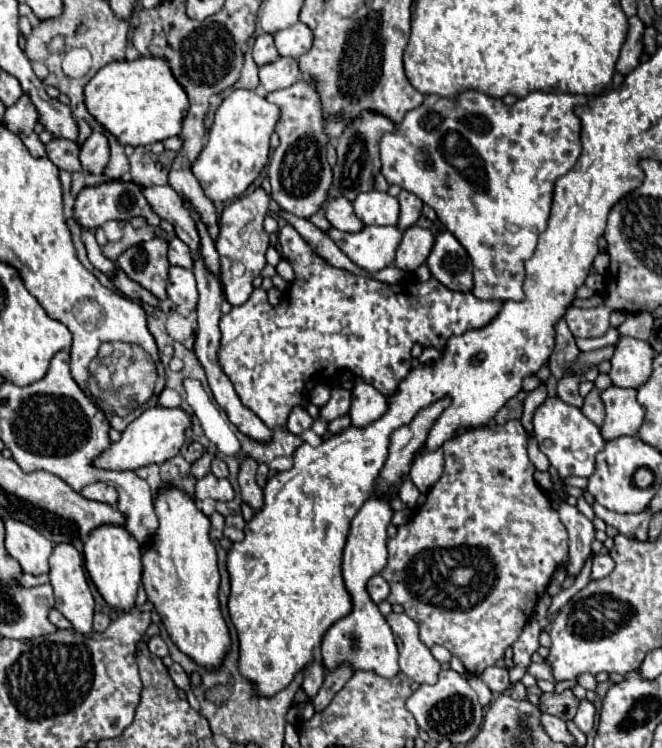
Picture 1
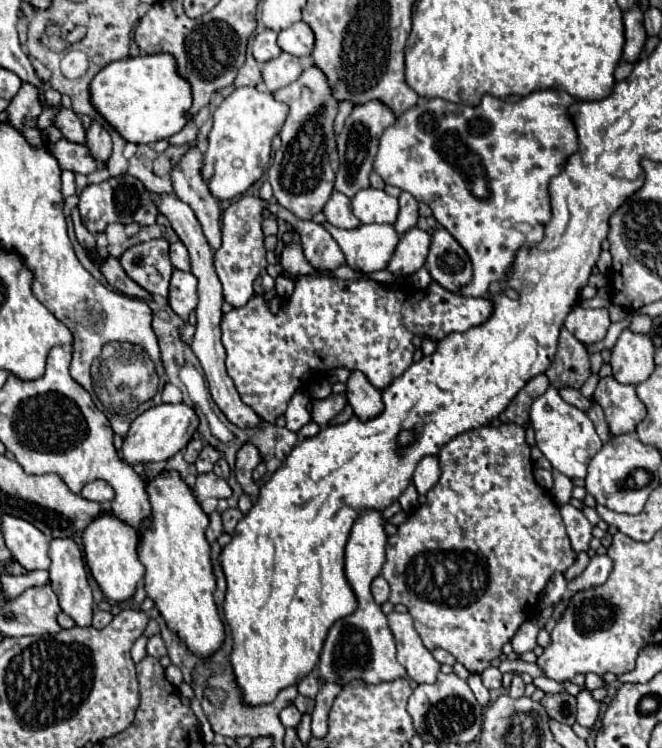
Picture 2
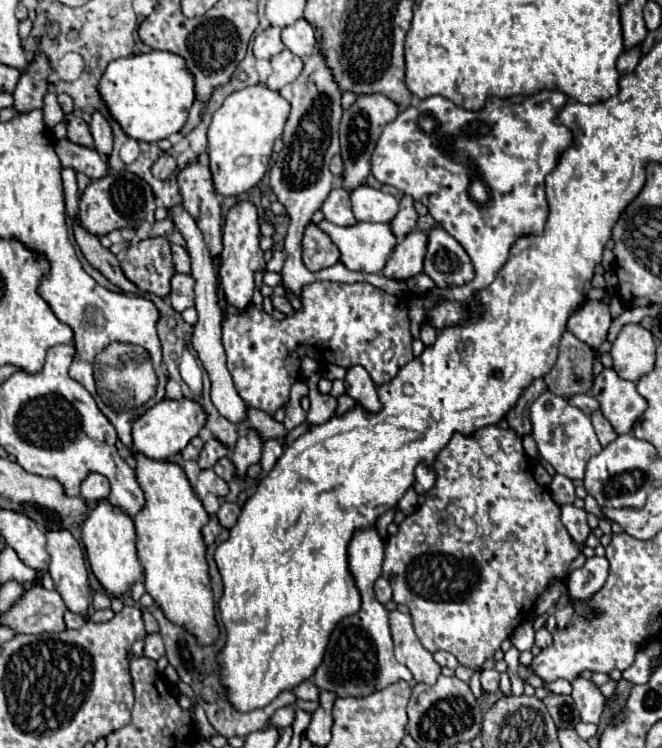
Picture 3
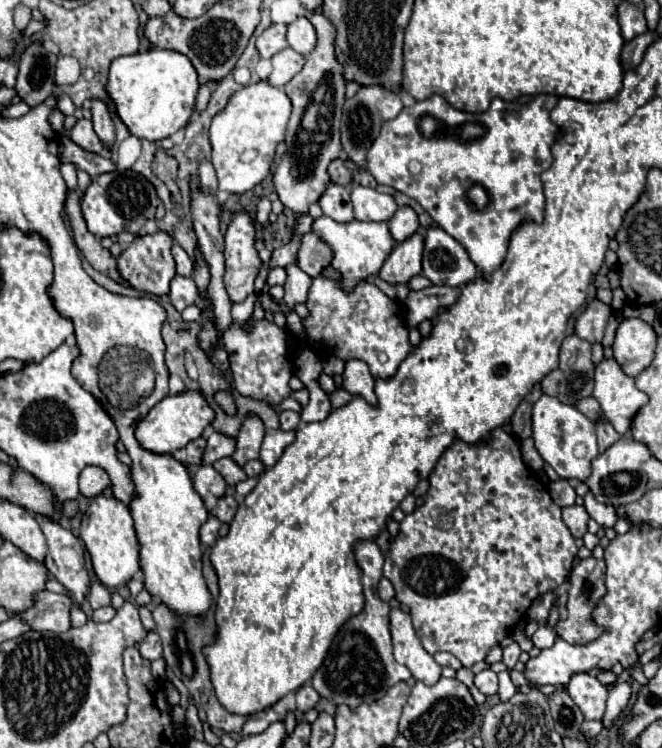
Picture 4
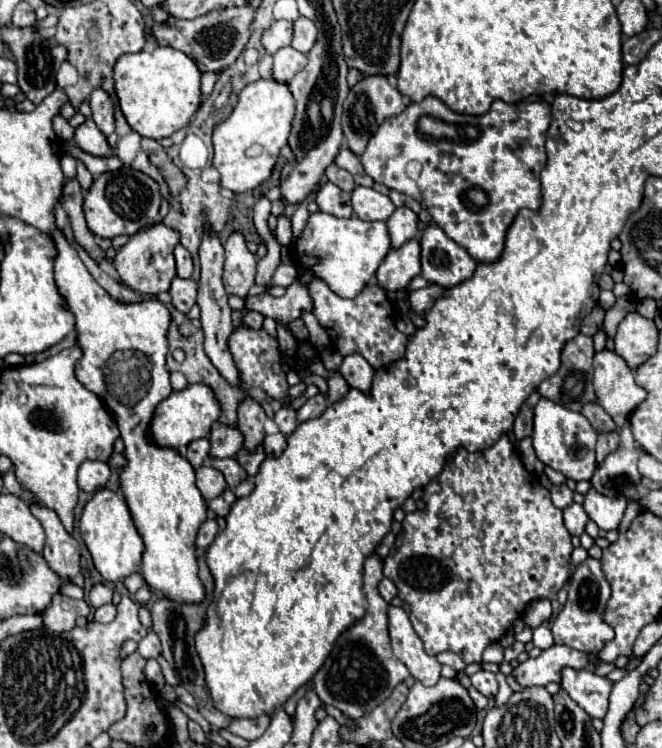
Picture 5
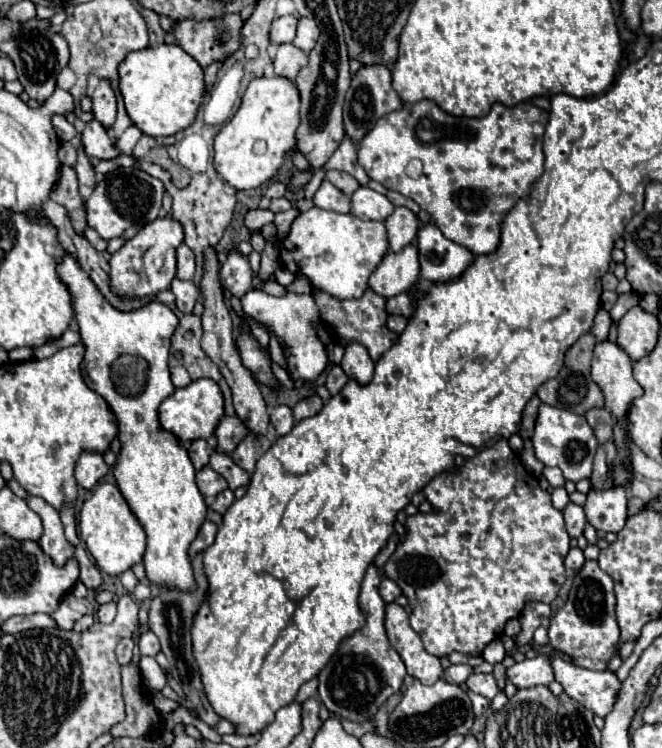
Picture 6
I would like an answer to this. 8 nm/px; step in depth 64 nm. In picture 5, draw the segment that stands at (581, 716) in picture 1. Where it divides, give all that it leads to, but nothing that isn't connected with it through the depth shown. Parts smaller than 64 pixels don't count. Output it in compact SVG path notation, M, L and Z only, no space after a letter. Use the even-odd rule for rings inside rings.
M564 668L562 672L562 688L590 718L604 718L612 686L614 684L608 678L596 676L592 670Z

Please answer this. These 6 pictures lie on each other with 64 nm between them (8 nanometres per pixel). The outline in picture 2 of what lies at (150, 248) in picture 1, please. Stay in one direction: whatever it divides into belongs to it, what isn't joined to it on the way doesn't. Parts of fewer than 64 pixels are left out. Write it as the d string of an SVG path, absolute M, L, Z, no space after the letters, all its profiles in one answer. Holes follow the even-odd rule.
M164 238L140 242L128 248L120 256L120 264L124 272L144 290L162 298L168 296L172 264L168 260L168 242Z

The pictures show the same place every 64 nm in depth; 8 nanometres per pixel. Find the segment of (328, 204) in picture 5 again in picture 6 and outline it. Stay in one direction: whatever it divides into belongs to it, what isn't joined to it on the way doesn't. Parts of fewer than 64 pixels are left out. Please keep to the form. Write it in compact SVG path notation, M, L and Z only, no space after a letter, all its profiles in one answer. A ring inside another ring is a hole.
M324 178L322 186L318 188L318 192L314 196L314 204L322 210L330 210L330 212L338 212L338 214L348 214L350 212L350 198L344 192L340 192L326 178Z

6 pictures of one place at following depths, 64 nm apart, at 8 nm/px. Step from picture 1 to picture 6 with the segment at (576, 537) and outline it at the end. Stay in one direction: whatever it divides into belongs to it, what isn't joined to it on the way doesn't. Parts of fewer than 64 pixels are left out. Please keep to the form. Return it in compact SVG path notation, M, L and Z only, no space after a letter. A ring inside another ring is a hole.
M570 502L564 508L564 522L566 522L566 530L572 538L580 538L584 532L584 524L586 524L586 514L582 510L582 506Z

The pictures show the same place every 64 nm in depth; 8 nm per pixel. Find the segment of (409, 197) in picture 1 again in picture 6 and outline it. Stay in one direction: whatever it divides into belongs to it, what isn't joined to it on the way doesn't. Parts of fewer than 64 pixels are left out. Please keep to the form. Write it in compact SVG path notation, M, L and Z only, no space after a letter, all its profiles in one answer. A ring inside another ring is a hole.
M400 206L392 212L392 216L386 218L386 230L388 230L388 240L390 240L390 250L398 252L400 248L408 246L414 236L418 234L418 218L412 210Z

